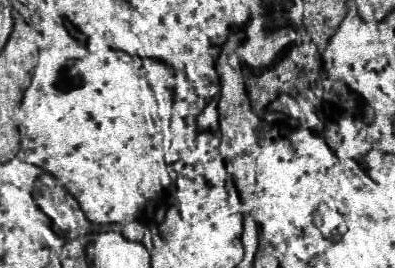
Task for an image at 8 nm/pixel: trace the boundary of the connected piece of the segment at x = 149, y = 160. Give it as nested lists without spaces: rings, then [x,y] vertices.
[[[56,22],[52,26],[48,26],[44,30],[44,48],[38,54],[38,64],[32,72],[32,80],[28,84],[28,88],[22,94],[20,100],[20,114],[22,118],[18,118],[18,130],[22,136],[22,148],[26,152],[26,162],[40,166],[42,170],[50,172],[58,184],[62,184],[70,194],[74,194],[80,202],[80,206],[84,208],[88,220],[92,220],[94,224],[124,224],[128,220],[140,220],[144,218],[144,214],[148,212],[148,206],[152,200],[156,200],[162,192],[166,192],[172,186],[172,178],[168,174],[168,164],[164,162],[164,148],[166,144],[170,144],[172,134],[170,134],[170,116],[172,116],[172,106],[176,102],[176,70],[170,64],[164,64],[160,60],[154,58],[140,58],[140,56],[132,56],[128,52],[122,50],[102,50],[102,52],[90,52],[86,50],[82,44],[78,44],[68,30]]]

